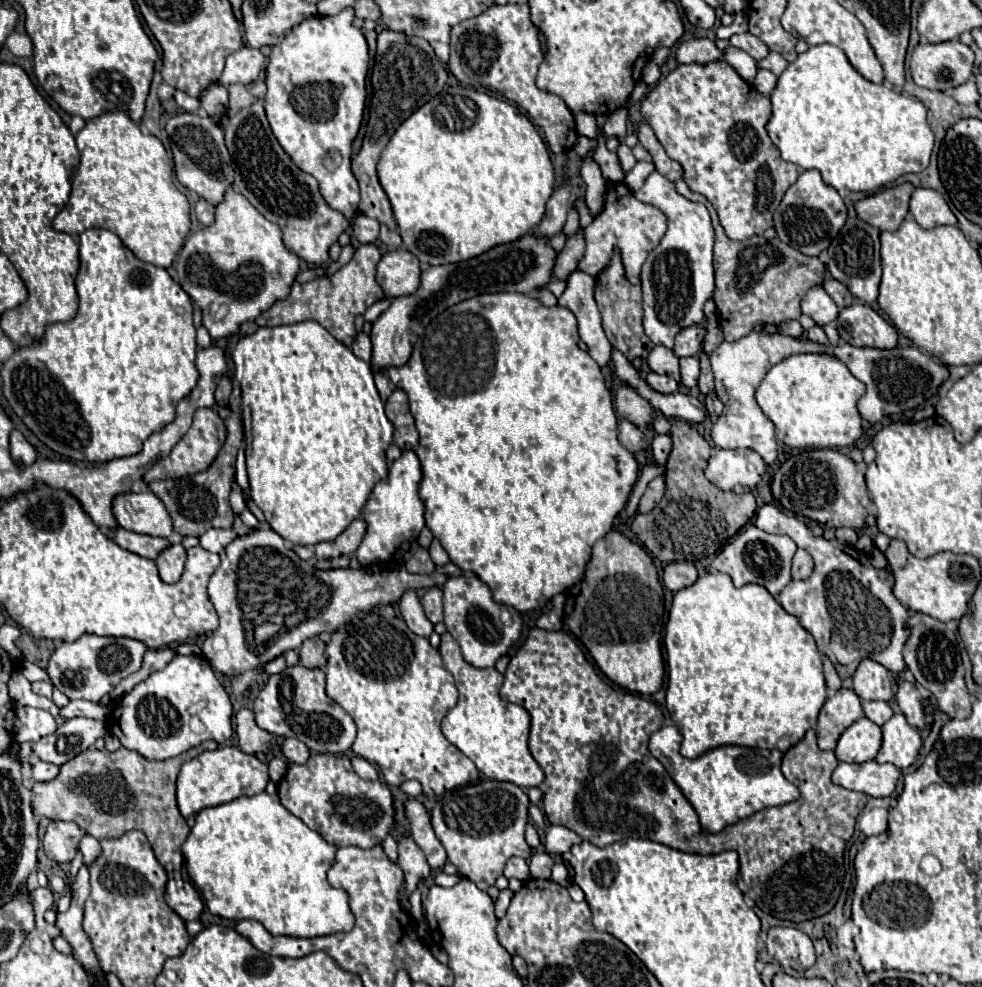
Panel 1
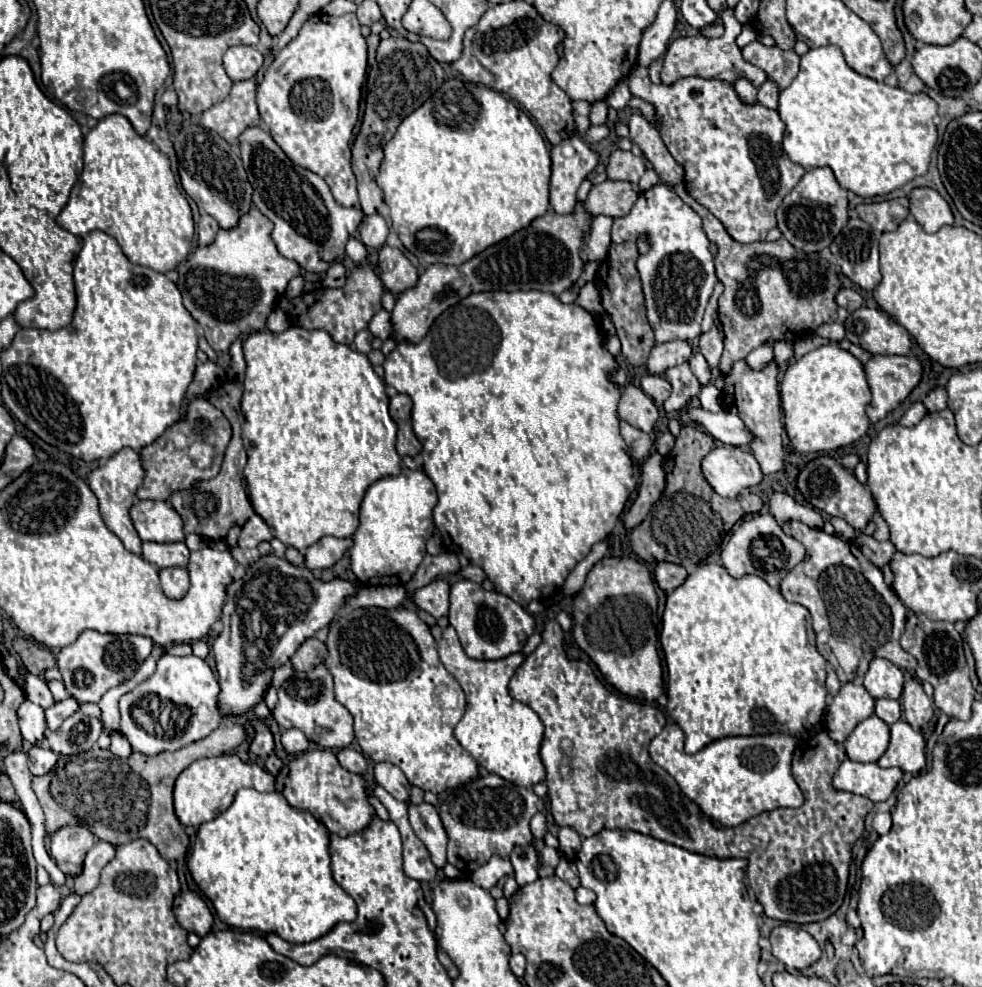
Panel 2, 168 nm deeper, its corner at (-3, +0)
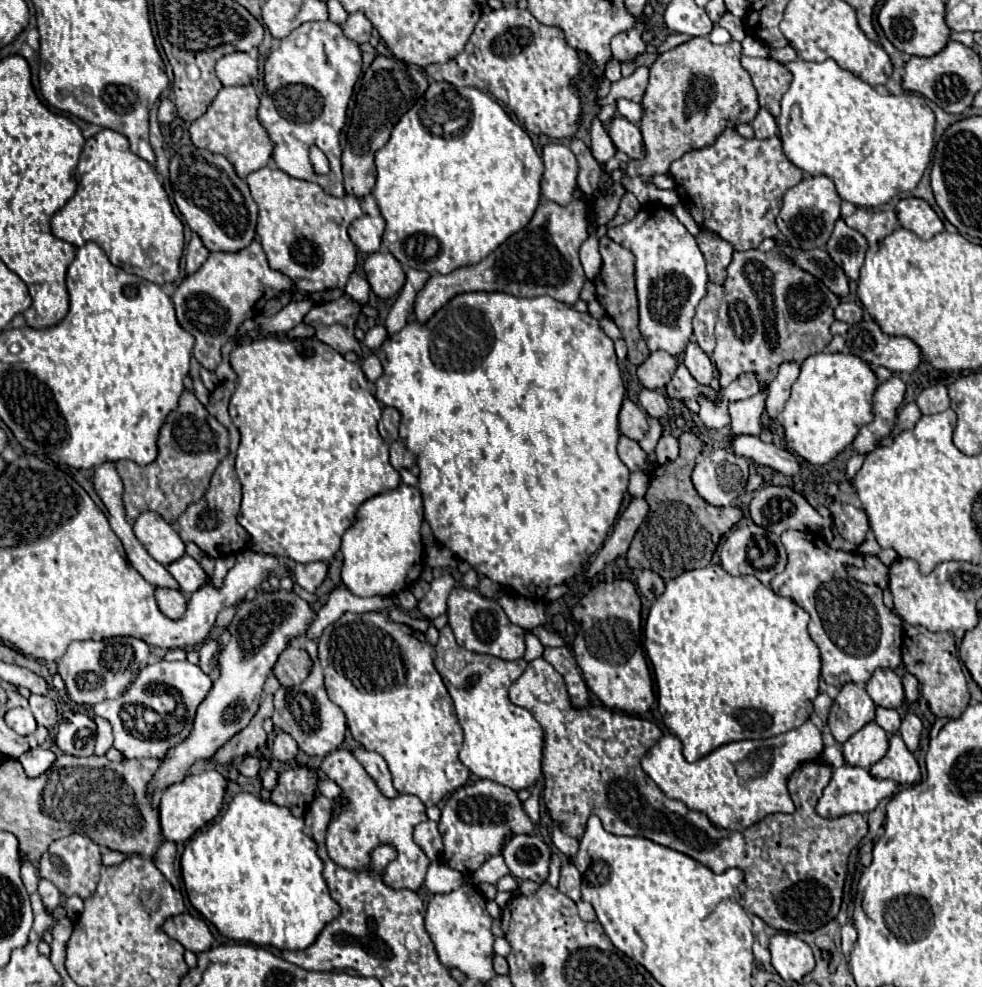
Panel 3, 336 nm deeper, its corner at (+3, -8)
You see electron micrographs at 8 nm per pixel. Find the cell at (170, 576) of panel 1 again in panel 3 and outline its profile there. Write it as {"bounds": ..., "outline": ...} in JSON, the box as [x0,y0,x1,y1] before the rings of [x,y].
{"bounds":[156,588,186,620],"outline":[[[156,588],[156,602],[160,612],[170,620],[178,620],[186,612],[186,598],[180,590]]]}

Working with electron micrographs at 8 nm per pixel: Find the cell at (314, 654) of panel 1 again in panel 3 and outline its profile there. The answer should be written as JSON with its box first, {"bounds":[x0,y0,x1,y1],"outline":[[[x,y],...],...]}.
{"bounds":[274,646,312,686],"outline":[[[288,646],[284,648],[284,652],[278,656],[278,662],[274,664],[274,676],[278,678],[278,682],[282,686],[296,686],[302,684],[312,668],[312,660],[306,654],[306,650],[296,648],[296,646]]]}

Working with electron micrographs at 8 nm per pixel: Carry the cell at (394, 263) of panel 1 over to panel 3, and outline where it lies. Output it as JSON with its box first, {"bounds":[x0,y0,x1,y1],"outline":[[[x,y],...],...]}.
{"bounds":[364,252,404,298],"outline":[[[374,252],[364,260],[366,280],[378,298],[396,296],[404,286],[404,270],[390,252]]]}

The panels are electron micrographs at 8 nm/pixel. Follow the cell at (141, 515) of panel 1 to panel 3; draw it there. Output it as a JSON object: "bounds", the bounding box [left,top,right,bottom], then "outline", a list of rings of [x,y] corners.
{"bounds":[134,512,184,566],"outline":[[[144,512],[134,522],[134,534],[160,564],[168,566],[184,556],[184,542],[178,532],[156,512]]]}

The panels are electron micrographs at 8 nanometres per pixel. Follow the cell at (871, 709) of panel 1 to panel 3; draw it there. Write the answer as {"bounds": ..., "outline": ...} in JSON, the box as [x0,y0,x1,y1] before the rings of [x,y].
{"bounds":[876,706,902,734],"outline":[[[878,706],[878,708],[876,708],[876,722],[878,722],[878,726],[882,726],[888,734],[896,734],[902,720],[900,720],[900,714],[898,714],[896,710],[888,710],[888,708]]]}

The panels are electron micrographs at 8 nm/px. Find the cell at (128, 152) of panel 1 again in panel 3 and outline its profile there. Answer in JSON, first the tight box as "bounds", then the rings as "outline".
{"bounds":[52,128,184,286],"outline":[[[104,128],[86,140],[78,162],[78,180],[76,194],[52,216],[54,236],[74,246],[96,242],[124,272],[160,286],[174,282],[180,274],[184,226],[174,214],[156,170],[130,150],[126,136]]]}

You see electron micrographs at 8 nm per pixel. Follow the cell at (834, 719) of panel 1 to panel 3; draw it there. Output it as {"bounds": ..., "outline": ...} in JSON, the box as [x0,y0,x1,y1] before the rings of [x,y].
{"bounds":[828,682,876,744],"outline":[[[848,682],[840,688],[840,694],[834,698],[828,716],[828,728],[832,736],[844,744],[854,732],[858,732],[864,724],[874,720],[876,704],[868,696],[862,684]]]}

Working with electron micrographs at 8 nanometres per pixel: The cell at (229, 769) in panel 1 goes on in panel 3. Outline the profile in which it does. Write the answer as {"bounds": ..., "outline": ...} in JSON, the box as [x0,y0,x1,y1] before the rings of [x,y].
{"bounds":[160,770,226,844],"outline":[[[204,770],[200,774],[190,774],[186,780],[168,786],[160,798],[160,830],[166,840],[182,844],[190,840],[200,828],[214,820],[222,808],[226,792],[226,780],[216,770]]]}

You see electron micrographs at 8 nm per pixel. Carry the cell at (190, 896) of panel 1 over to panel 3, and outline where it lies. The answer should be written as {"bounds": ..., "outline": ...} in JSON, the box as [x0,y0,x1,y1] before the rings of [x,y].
{"bounds":[162,914,214,954],"outline":[[[178,914],[170,920],[166,920],[162,924],[162,928],[170,938],[178,940],[186,950],[190,950],[194,954],[206,952],[214,942],[212,932],[206,926],[206,922],[200,918],[194,918],[190,914]]]}

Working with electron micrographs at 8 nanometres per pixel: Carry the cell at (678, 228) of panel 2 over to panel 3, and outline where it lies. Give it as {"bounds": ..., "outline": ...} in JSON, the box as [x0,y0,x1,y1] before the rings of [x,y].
{"bounds":[608,206,708,358],"outline":[[[642,206],[634,220],[610,228],[608,236],[636,256],[640,332],[650,352],[664,350],[676,358],[692,338],[692,316],[708,282],[704,256],[694,236],[664,206]]]}

